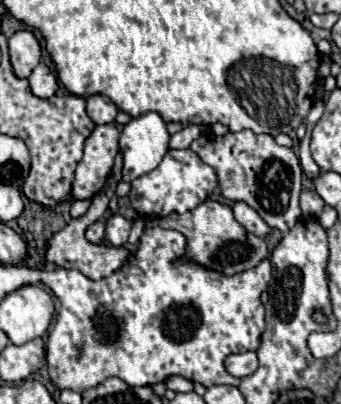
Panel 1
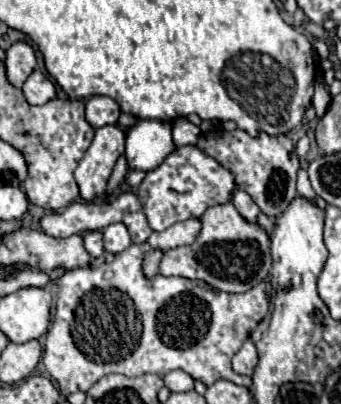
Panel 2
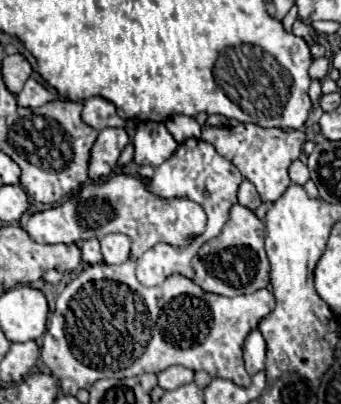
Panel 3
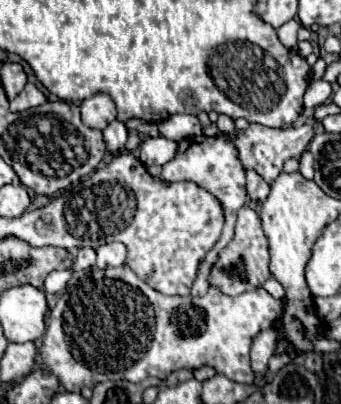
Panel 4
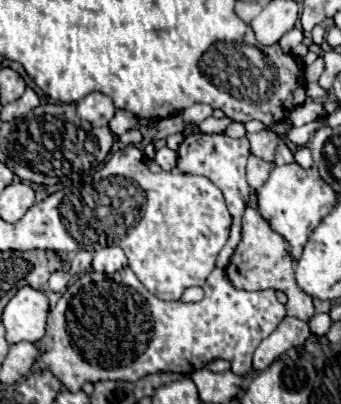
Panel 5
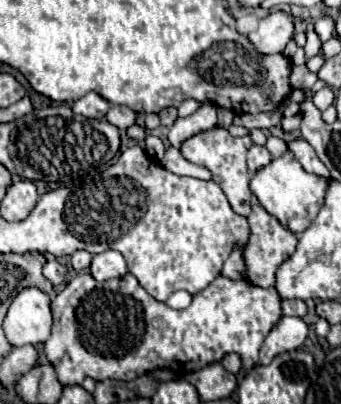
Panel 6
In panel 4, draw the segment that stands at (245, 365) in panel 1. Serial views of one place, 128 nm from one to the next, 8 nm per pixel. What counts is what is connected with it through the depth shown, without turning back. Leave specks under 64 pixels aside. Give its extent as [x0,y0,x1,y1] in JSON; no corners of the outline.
[250,328,280,374]

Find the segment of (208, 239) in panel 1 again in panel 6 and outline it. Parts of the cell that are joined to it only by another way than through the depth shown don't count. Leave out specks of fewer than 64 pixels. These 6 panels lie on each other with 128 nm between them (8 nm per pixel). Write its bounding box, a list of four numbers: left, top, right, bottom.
[242,204,296,288]

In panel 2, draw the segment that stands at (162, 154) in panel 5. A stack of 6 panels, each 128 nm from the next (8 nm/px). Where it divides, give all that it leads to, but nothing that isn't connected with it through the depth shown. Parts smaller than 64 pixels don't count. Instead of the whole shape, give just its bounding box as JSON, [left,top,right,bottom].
[126,120,174,172]

